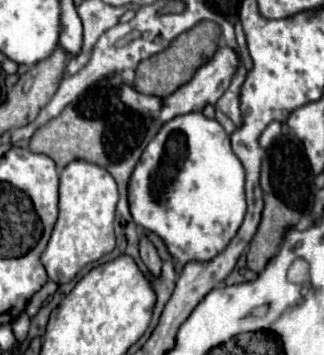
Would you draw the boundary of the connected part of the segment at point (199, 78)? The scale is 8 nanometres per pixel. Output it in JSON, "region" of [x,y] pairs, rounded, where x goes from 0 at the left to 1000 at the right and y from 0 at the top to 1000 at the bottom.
{"region":[[[698,127],[673,132],[667,155],[605,200],[605,211],[593,217],[586,234],[562,239],[525,273],[500,279],[500,301],[494,301],[494,324],[481,330],[481,346],[512,346],[512,341],[525,341],[549,324],[593,318],[593,313],[623,313],[636,296],[660,296],[685,273],[685,262],[704,251],[722,200],[728,200],[728,149],[716,138],[704,138]]]}

